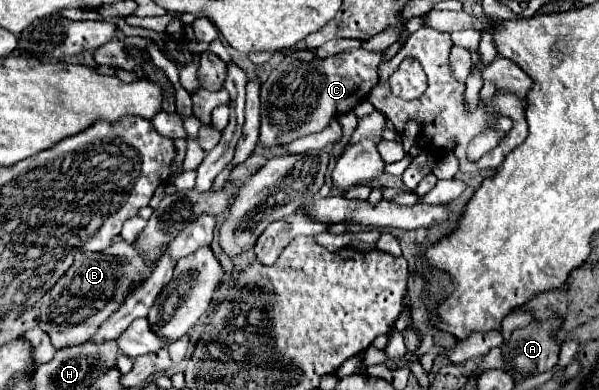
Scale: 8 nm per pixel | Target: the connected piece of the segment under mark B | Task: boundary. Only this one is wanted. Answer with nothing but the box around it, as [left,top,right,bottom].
[40,241,150,349]

